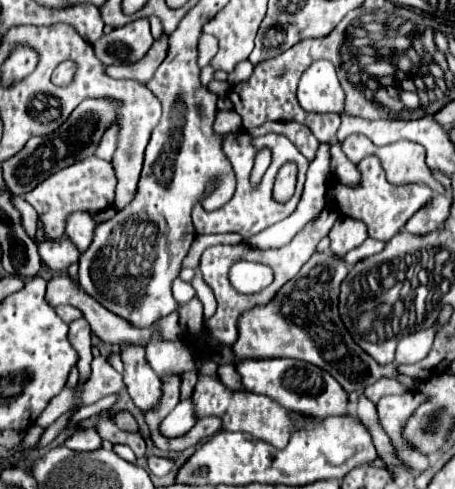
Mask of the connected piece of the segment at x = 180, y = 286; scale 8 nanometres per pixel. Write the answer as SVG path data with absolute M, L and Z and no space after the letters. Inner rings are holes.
M176 278L174 280L174 284L172 284L172 294L174 294L174 298L176 298L176 302L180 304L180 306L184 306L190 298L194 298L194 288L190 286L190 282L184 282L184 280L180 280L180 278Z

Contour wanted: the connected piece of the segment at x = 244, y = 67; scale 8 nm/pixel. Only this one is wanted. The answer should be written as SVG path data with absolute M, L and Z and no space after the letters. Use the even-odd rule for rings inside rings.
M244 60L244 62L240 62L240 64L230 72L228 82L230 82L230 84L240 84L240 82L248 80L250 74L252 74L252 70L254 70L252 62L250 62L250 60Z

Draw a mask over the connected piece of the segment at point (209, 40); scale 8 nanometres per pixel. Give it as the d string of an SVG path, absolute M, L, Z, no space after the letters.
M204 34L198 50L200 50L200 54L198 54L198 66L204 68L216 56L216 52L218 52L218 40L214 40L214 36L210 36L210 34Z

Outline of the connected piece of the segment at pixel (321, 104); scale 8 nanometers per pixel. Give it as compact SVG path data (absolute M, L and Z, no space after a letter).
M314 62L300 80L298 86L300 106L308 112L338 112L344 110L344 92L336 78L336 70L330 62Z

